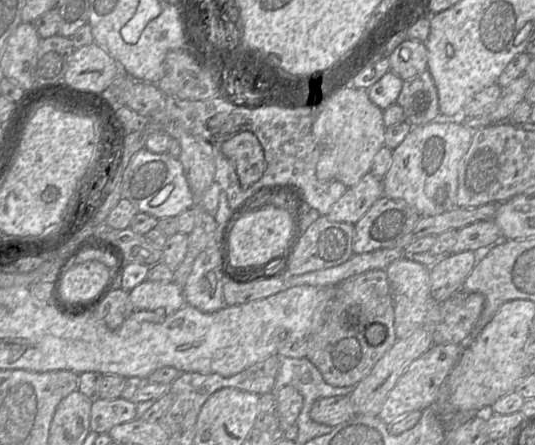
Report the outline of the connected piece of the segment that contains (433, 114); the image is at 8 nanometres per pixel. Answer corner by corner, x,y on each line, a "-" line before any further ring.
428,70
413,79
405,80
396,100
412,127
434,121
439,113
438,94

